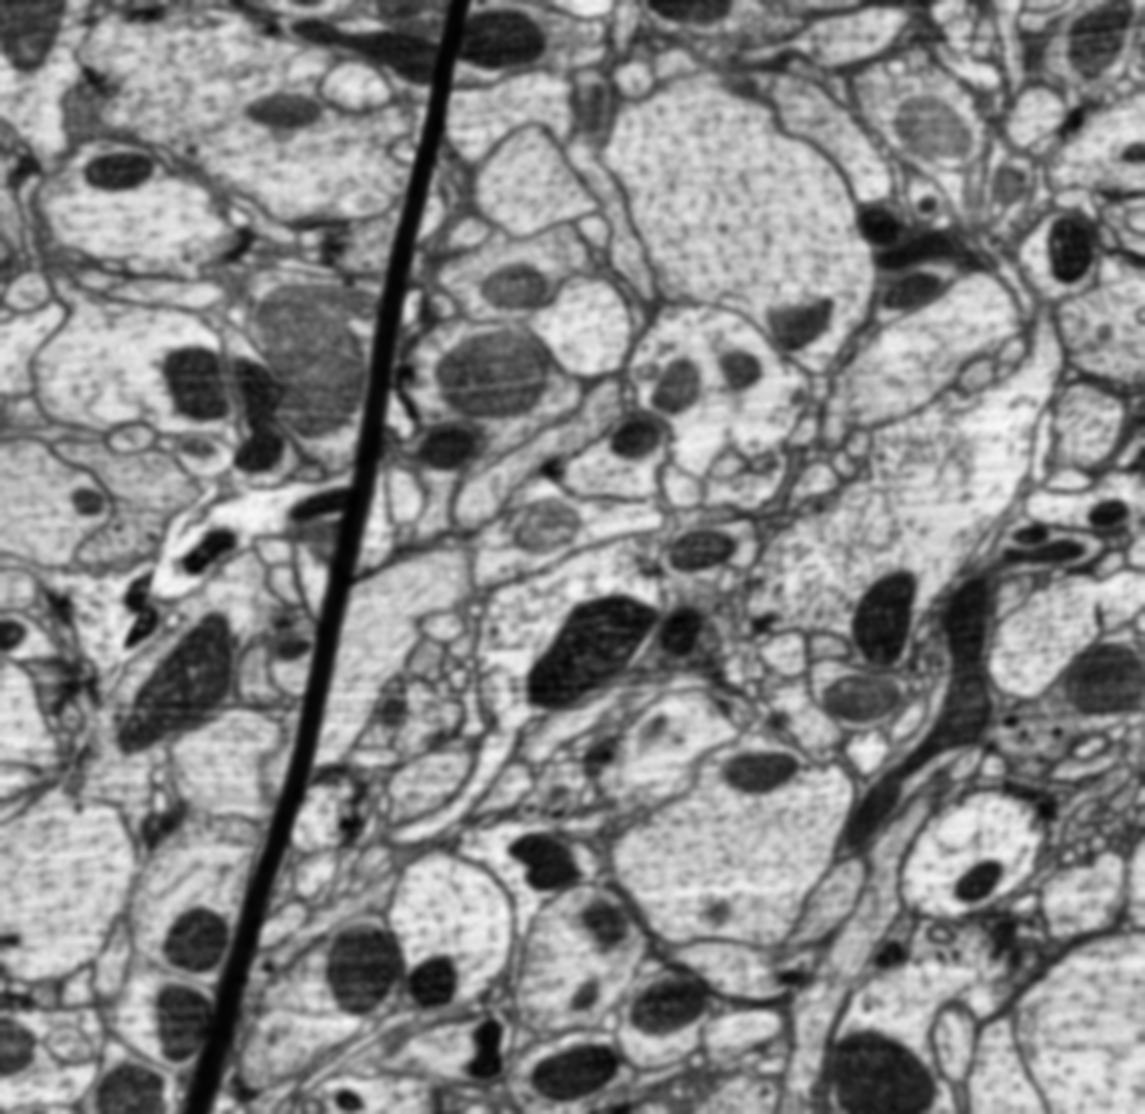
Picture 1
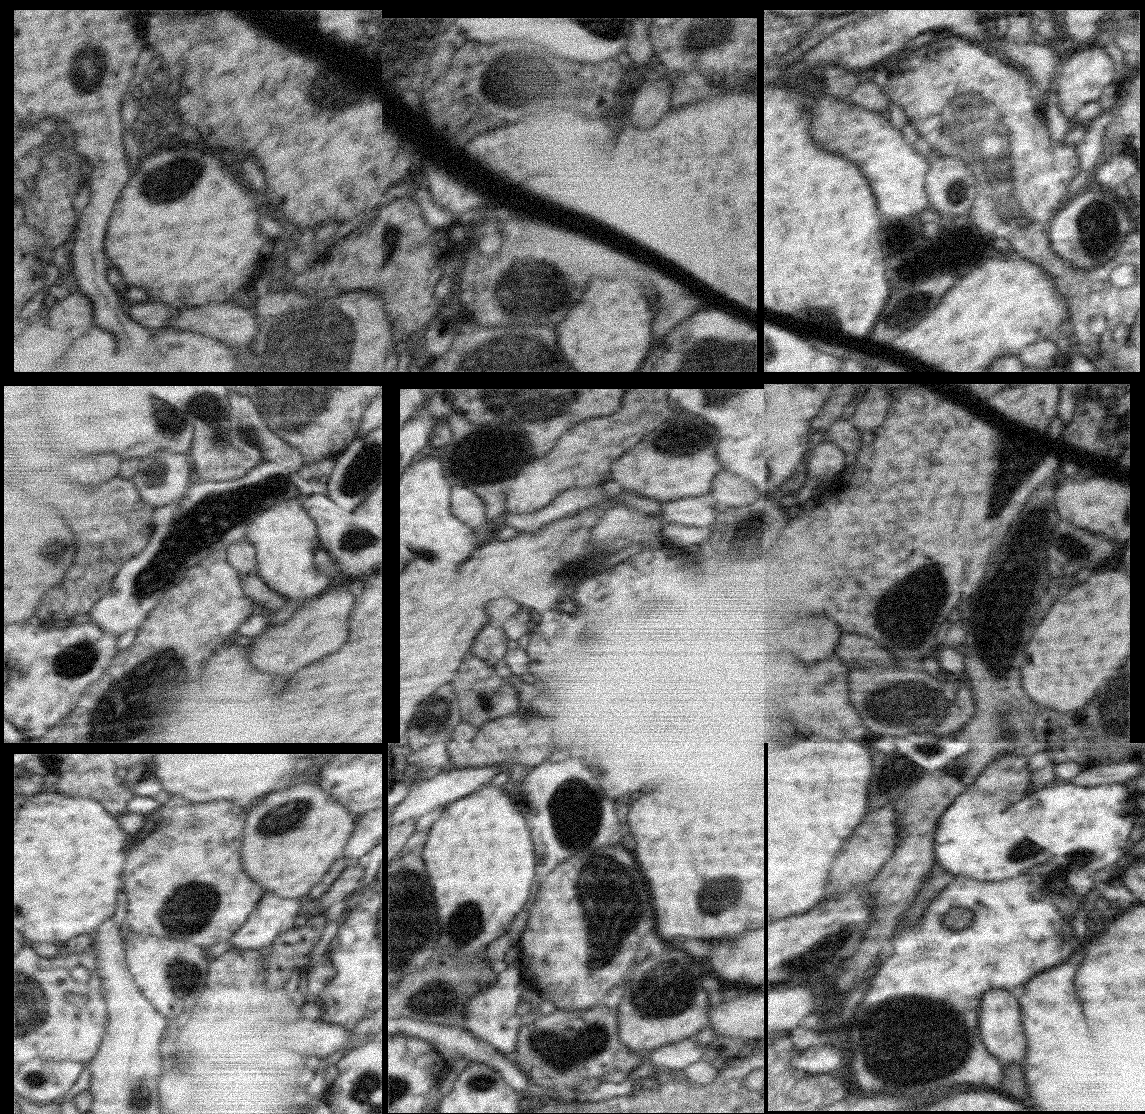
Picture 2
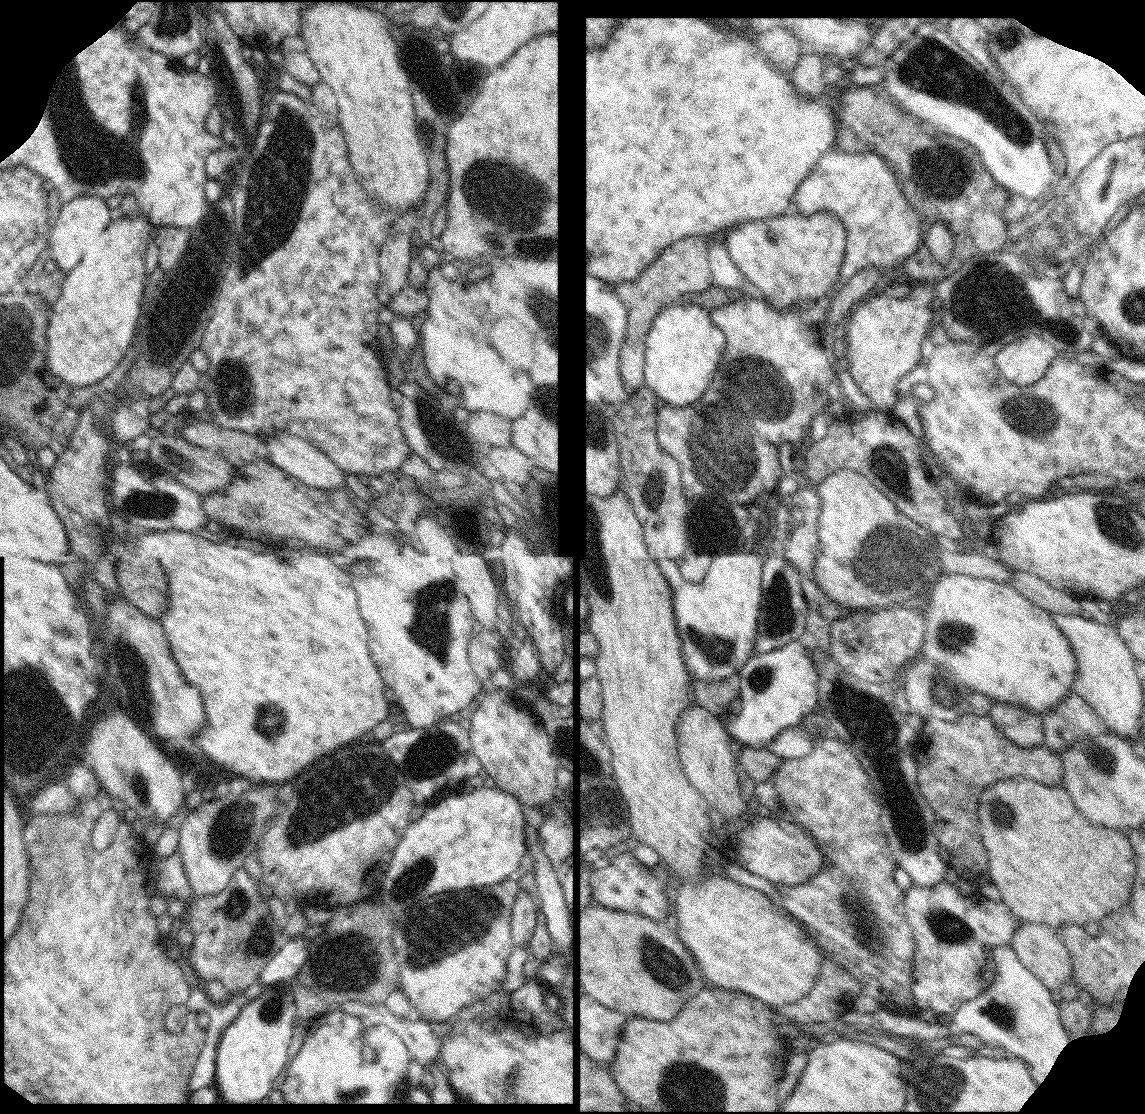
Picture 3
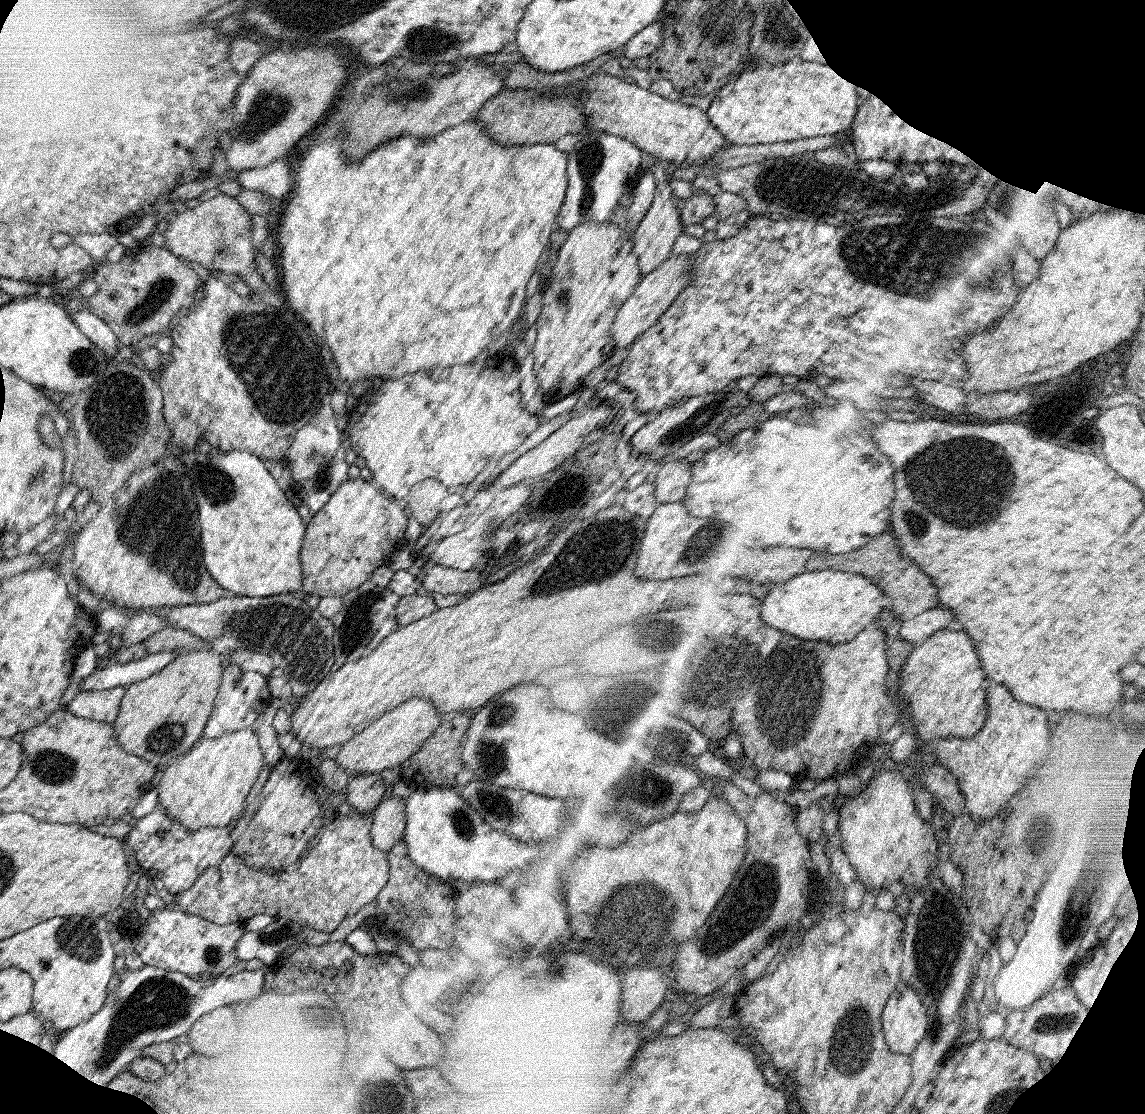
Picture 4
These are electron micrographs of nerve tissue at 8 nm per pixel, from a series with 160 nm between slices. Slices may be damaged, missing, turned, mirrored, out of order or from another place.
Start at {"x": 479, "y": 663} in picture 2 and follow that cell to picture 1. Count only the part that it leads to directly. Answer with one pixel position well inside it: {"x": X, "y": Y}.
{"x": 427, "y": 719}

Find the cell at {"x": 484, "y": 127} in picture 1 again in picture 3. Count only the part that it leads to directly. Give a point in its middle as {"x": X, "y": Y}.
{"x": 882, "y": 232}

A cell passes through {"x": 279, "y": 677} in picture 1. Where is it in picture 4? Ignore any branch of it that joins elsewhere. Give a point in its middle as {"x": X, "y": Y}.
{"x": 393, "y": 738}

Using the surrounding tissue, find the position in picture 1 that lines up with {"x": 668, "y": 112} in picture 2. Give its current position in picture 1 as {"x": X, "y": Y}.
{"x": 659, "y": 62}

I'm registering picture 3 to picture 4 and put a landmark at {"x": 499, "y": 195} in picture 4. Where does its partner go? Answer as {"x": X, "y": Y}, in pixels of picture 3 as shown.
{"x": 201, "y": 572}

